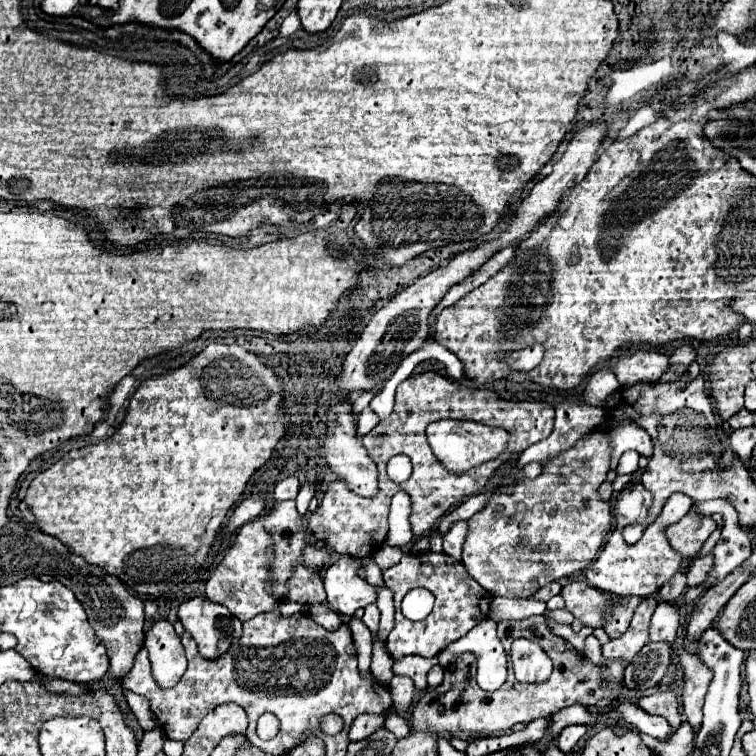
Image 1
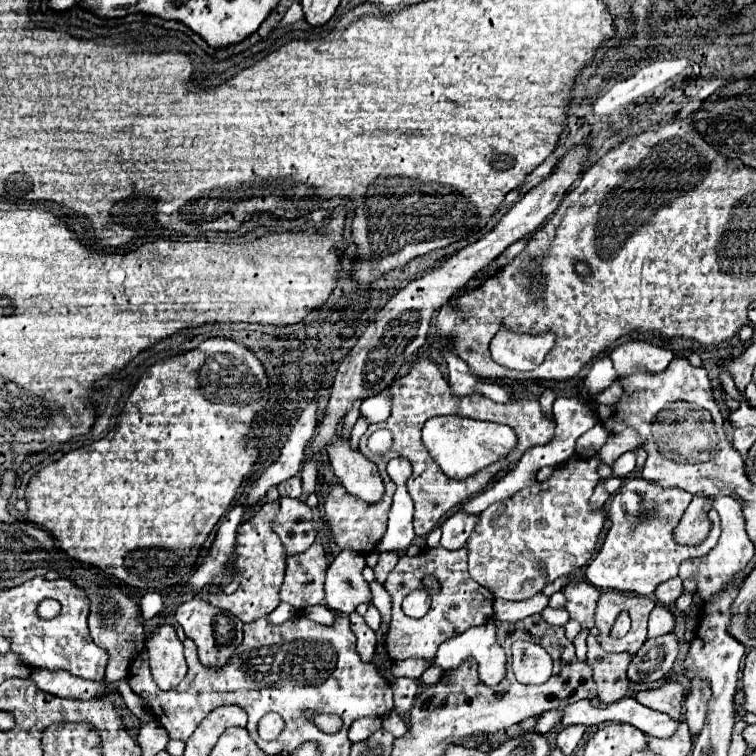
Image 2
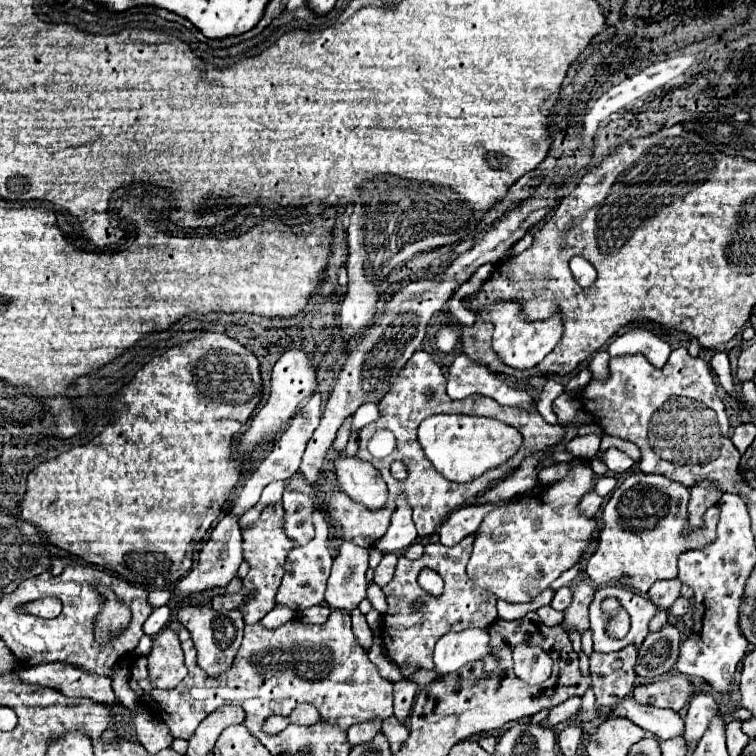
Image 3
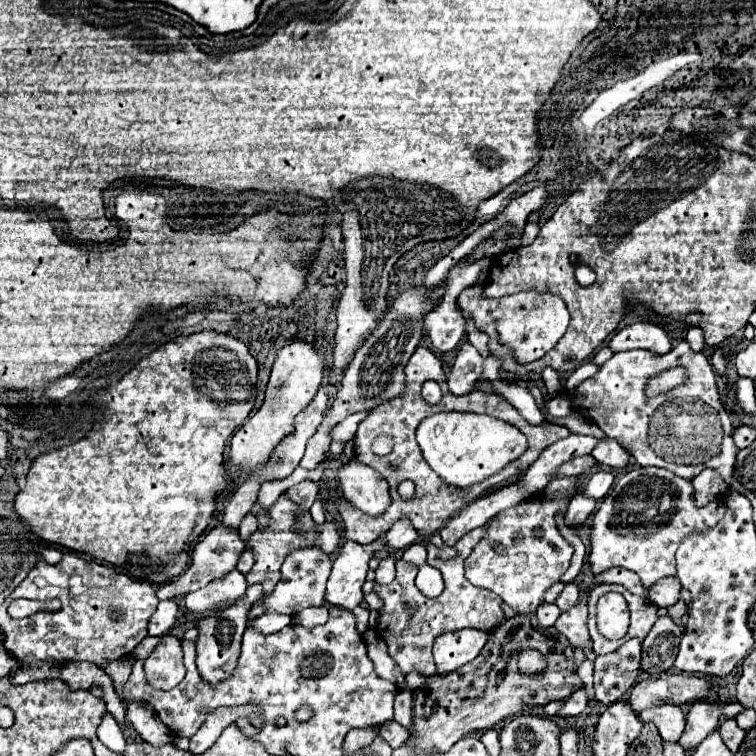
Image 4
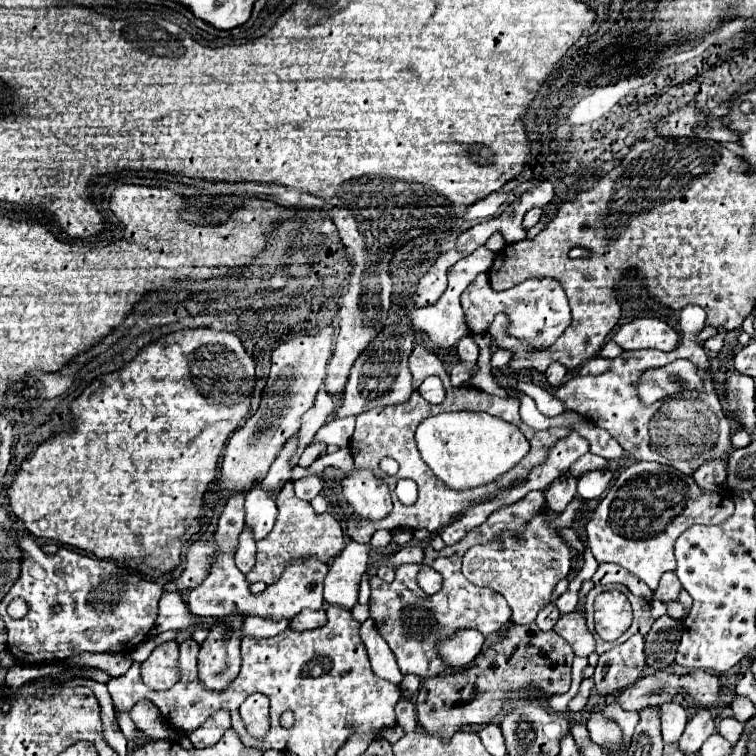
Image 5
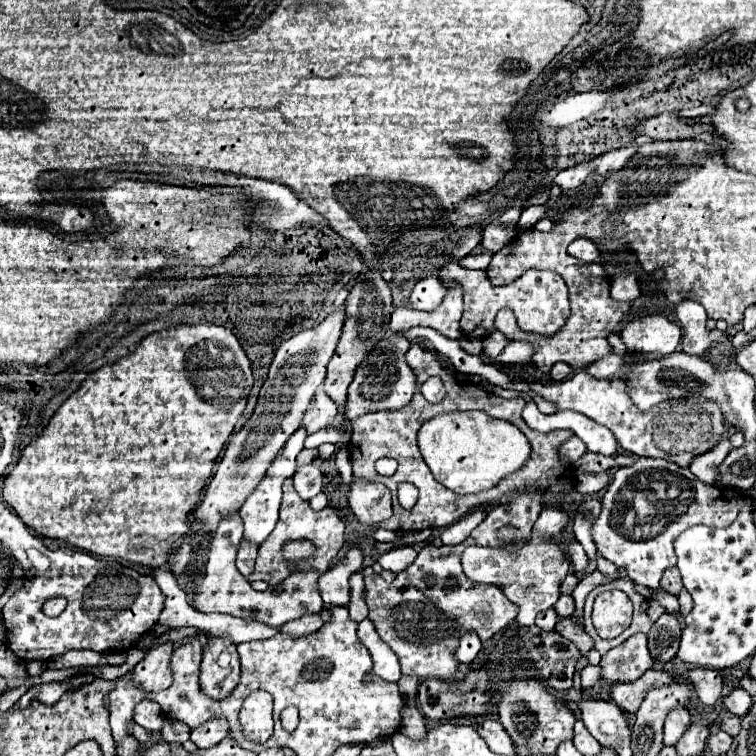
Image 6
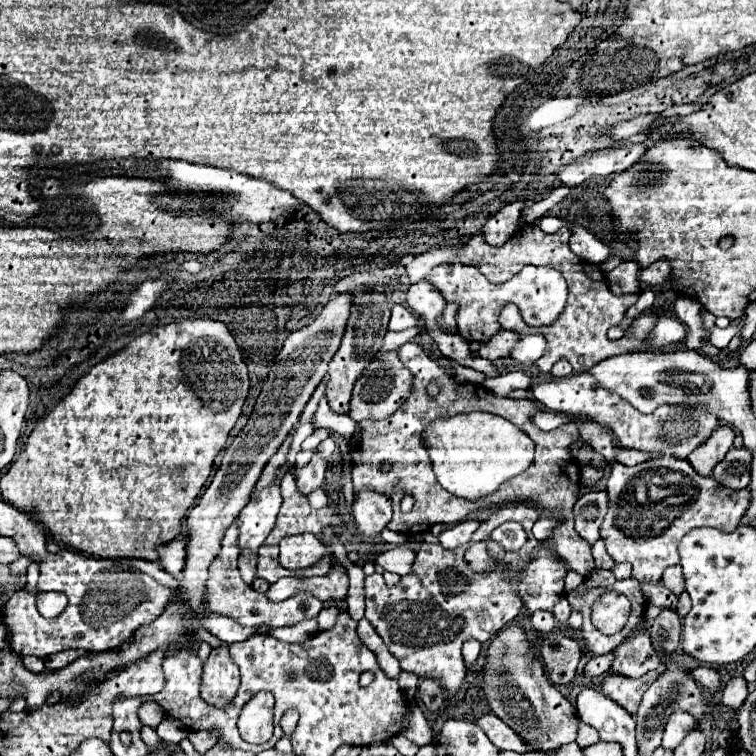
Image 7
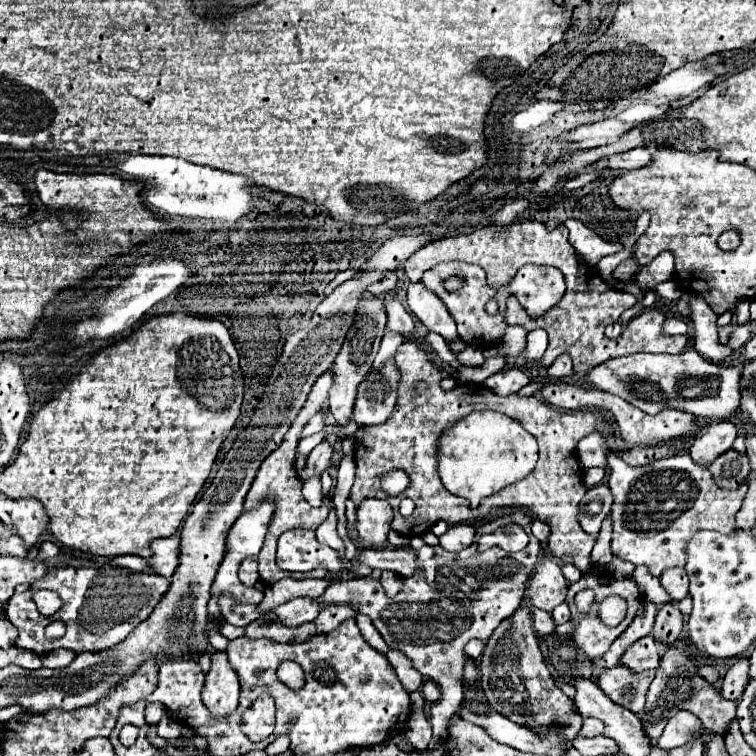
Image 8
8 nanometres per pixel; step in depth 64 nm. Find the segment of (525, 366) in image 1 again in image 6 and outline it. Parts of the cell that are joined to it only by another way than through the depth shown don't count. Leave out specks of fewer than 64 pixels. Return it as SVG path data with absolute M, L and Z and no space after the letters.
M456 262L444 264L440 268L440 276L446 286L458 282L464 288L464 316L460 324L464 334L470 338L486 338L486 334L494 330L496 312L502 308L510 308L514 312L518 328L522 332L532 332L540 336L554 336L570 316L568 288L558 274L548 270L528 270L524 276L508 286L492 286L484 270L466 270Z

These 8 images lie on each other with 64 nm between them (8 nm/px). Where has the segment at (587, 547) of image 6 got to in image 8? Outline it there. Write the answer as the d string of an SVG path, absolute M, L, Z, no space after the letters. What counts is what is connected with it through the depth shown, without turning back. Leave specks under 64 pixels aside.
M598 484L590 488L578 504L580 528L590 536L598 536L602 520L610 512L610 506L612 506L612 494L606 484Z

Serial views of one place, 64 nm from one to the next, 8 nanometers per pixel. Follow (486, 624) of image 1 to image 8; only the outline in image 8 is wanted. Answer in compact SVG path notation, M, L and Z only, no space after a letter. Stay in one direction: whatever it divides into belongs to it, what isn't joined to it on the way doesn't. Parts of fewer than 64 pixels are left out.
M470 640L466 646L464 646L464 652L470 660L478 660L482 656L482 650L484 650L484 642L480 640Z

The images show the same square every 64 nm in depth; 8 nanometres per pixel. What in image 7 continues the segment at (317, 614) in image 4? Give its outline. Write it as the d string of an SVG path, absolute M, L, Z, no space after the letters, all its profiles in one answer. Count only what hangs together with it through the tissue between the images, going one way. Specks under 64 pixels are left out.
M302 620L294 626L274 628L274 630L270 630L270 636L280 638L282 642L304 642L306 638L314 636L316 632L318 632L318 622L316 620Z

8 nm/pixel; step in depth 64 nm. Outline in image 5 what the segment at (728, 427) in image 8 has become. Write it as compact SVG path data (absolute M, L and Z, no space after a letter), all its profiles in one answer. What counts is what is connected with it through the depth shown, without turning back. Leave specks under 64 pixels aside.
M710 460L710 462L702 464L694 472L694 482L698 482L698 486L702 486L702 490L706 490L706 492L722 490L722 486L726 482L726 470L724 470L722 462L720 460Z

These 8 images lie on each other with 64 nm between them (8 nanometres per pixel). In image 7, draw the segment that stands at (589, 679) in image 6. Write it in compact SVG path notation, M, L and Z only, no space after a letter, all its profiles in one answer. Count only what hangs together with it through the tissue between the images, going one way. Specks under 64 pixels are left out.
M612 652L606 654L606 656L596 656L596 658L592 658L592 660L584 666L584 676L596 678L596 676L600 676L600 674L606 674L608 668L610 668L610 662L612 662Z

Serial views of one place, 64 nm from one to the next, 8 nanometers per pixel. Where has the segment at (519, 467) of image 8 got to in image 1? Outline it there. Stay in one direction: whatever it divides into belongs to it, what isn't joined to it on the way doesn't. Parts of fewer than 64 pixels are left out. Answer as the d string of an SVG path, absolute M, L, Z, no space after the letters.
M440 420L432 422L426 430L428 442L436 454L436 458L454 474L464 474L466 470L480 466L486 460L496 458L506 450L508 432L502 428L492 428L476 422L460 422L460 420Z

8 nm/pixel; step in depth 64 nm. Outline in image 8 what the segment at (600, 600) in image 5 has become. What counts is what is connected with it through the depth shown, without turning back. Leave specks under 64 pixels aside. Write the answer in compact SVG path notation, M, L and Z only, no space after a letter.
M608 596L602 600L600 608L598 608L598 618L608 626L614 628L618 626L626 616L626 600L618 598L618 596Z

